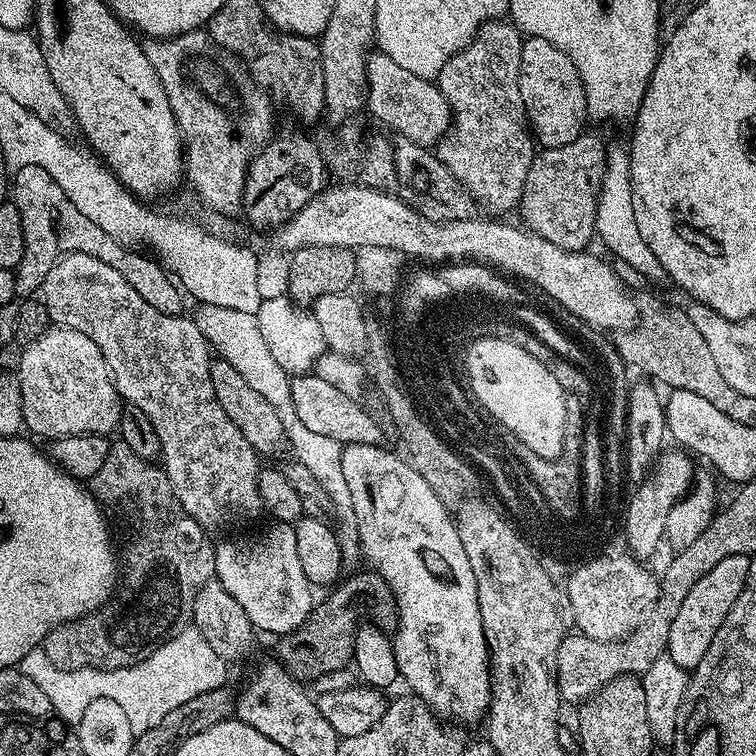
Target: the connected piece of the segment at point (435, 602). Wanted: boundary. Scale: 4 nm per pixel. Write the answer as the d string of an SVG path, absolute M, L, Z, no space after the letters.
M379 443L374 445L343 445L341 462L347 489L350 492L351 498L353 498L354 516L357 518L359 551L362 553L363 559L366 558L372 563L369 564L371 571L378 573L386 582L386 586L390 586L392 599L398 608L398 622L396 623L396 630L391 637L391 641L394 658L397 659L399 679L412 687L409 688L411 695L421 696L429 704L433 712L445 721L456 722L452 720L461 720L464 724L476 724L480 720L481 723L485 719L489 704L492 703L492 669L488 655L488 643L484 637L480 603L478 602L478 594L476 593L476 579L474 578L474 570L470 570L470 558L466 558L464 543L462 542L462 538L458 538L456 522L449 505L443 504L440 501L438 494L434 494L434 490L430 490L430 482L426 482L426 478L422 478L422 474L418 474L418 470L414 470L403 455L397 454L395 456L390 449L382 447Z

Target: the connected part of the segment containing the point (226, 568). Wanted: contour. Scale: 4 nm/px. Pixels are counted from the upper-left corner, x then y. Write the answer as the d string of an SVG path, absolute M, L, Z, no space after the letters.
M279 522L269 523L265 532L257 536L244 536L241 540L224 540L215 545L215 579L226 586L231 594L246 610L253 629L273 632L280 638L298 630L302 622L311 614L314 607L312 591L314 585L302 570L301 559L297 553L297 539L293 525Z

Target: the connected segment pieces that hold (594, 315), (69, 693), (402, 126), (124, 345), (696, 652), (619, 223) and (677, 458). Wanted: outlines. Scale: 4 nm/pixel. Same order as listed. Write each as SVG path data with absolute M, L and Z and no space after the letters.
M332 186L325 187L324 191L319 192L310 202L306 202L306 206L302 206L302 210L298 210L298 214L294 214L294 218L287 220L280 229L278 229L278 236L280 236L280 244L287 250L295 250L297 248L305 248L306 246L338 246L339 248L357 249L360 246L388 246L393 250L401 251L404 257L411 258L412 256L416 260L433 260L430 261L433 265L441 266L447 265L449 262L475 262L478 265L485 265L490 269L499 270L501 273L507 274L509 277L515 278L517 276L520 280L525 280L528 284L533 284L536 288L541 288L545 292L545 297L548 300L558 302L569 312L574 315L580 322L584 324L588 323L592 328L598 328L594 330L603 330L608 334L615 334L617 332L623 332L625 328L631 327L636 323L638 319L638 304L636 308L636 300L631 291L623 281L620 280L618 274L615 273L613 265L607 260L599 260L596 256L591 256L591 251L585 250L582 252L567 252L562 250L558 246L554 246L554 242L546 242L546 238L541 236L535 236L532 232L525 230L523 227L517 226L515 228L512 224L499 224L499 219L488 218L492 220L479 220L479 218L473 218L471 220L455 220L454 222L434 222L430 218L426 218L424 213L417 212L415 207L411 203L408 204L404 200L399 200L396 196L391 196L391 191L381 190L378 188L369 188L367 186L359 186L360 188L332 188Z
M189 626L158 646L154 654L129 668L59 668L46 658L43 647L26 654L18 667L42 689L46 698L50 698L52 712L65 724L78 726L82 714L86 714L86 706L90 706L94 698L114 698L126 713L133 737L138 737L158 726L170 710L178 710L178 706L190 702L190 698L198 698L198 694L206 694L206 690L225 687L229 665L214 654L196 627Z
M379 50L373 51L367 57L366 63L366 112L378 123L385 124L389 133L397 132L395 135L399 139L431 149L452 127L452 111L440 92L439 83L418 78L418 74L410 74L410 70L398 66L398 62Z
M71 252L69 256L61 256L56 261L56 265L50 270L50 274L46 274L46 282L42 282L38 296L39 299L44 301L46 314L53 325L78 330L79 333L90 338L98 346L99 350L101 350L103 360L106 362L107 368L112 375L112 381L116 387L117 395L127 405L132 405L143 410L144 415L150 420L152 428L154 428L154 432L159 440L160 464L167 475L167 480L171 484L171 489L174 490L175 497L182 502L182 508L199 525L202 525L206 532L214 534L214 531L220 530L234 523L236 520L254 513L257 509L259 510L261 503L257 478L259 476L260 458L256 455L253 447L250 446L250 442L247 442L242 432L238 430L238 426L235 426L234 422L231 422L230 418L226 416L225 410L218 403L213 383L210 380L209 366L212 361L210 347L191 317L184 314L178 316L162 314L160 310L151 306L150 302L143 301L138 290L135 290L134 286L131 286L130 282L122 277L122 274L118 274L118 270L114 270L114 266L106 266L106 262L98 262L98 258L90 258L90 254L78 254L77 252Z
M730 554L730 558L722 558L718 566L712 567L707 574L702 574L698 582L694 582L690 594L686 594L674 622L670 622L670 638L668 639L667 655L678 662L678 666L695 670L698 662L706 658L706 650L714 642L714 634L726 622L726 614L730 614L730 606L738 602L738 598L745 595L750 562L742 554Z
M609 151L604 181L600 187L600 196L596 200L596 236L613 252L612 256L615 259L622 259L627 265L638 270L649 285L669 283L666 270L662 270L662 262L658 262L654 250L646 246L642 233L638 231L638 221L634 218L634 198L630 182L630 155L627 151Z
M663 451L657 457L654 469L649 476L641 481L635 490L627 508L624 518L624 530L628 549L635 557L646 560L663 543L666 522L669 520L670 510L687 493L693 483L693 461L683 451Z

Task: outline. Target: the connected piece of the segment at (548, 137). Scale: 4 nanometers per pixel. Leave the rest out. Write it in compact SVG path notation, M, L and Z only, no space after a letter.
M537 36L524 40L520 89L532 135L540 148L566 146L566 142L574 142L585 131L584 120L588 116L588 103L582 78L574 62L570 62L570 58L566 58L566 54L558 50L558 46Z

